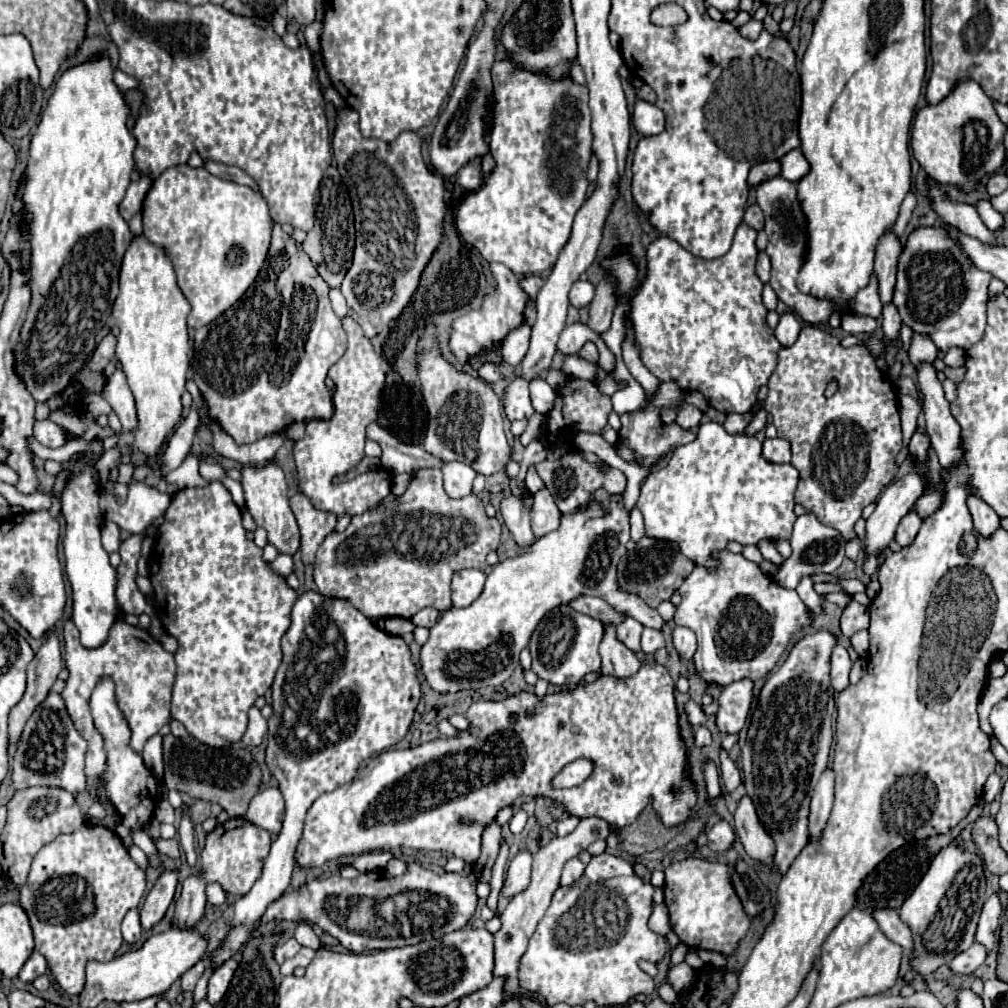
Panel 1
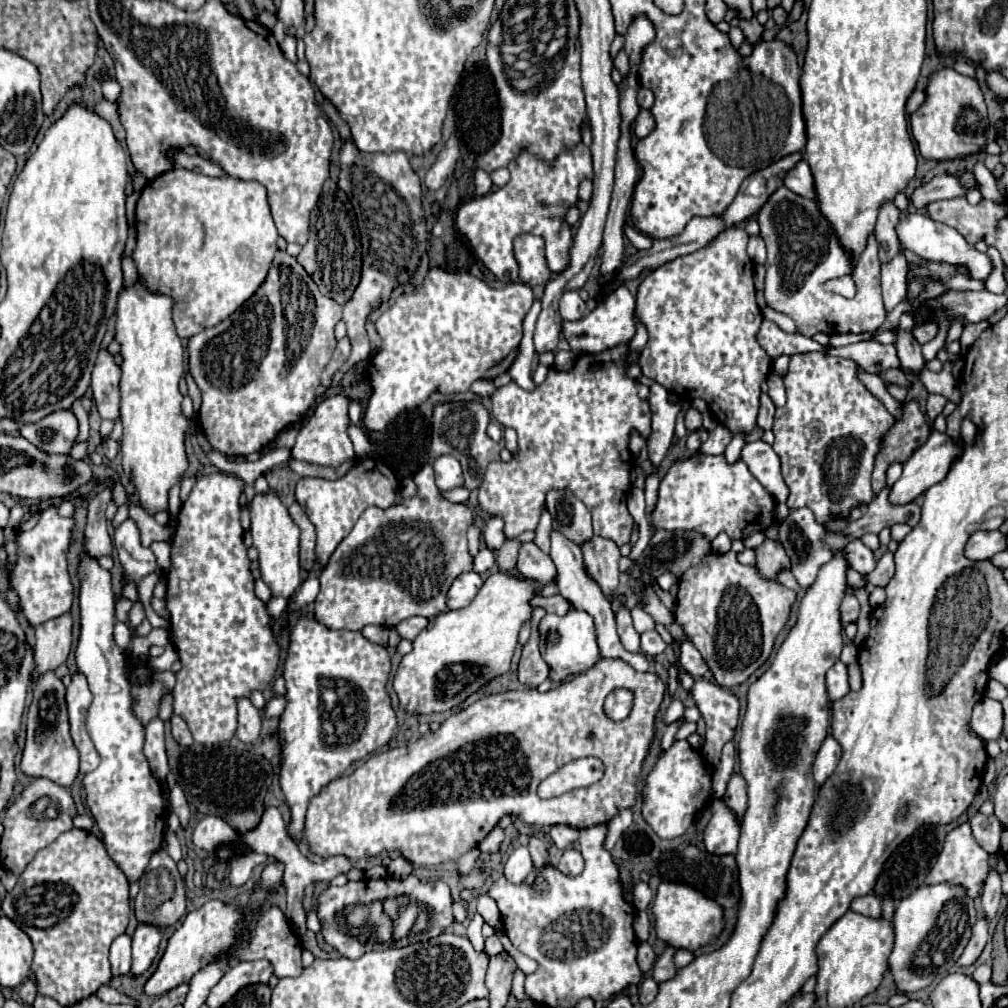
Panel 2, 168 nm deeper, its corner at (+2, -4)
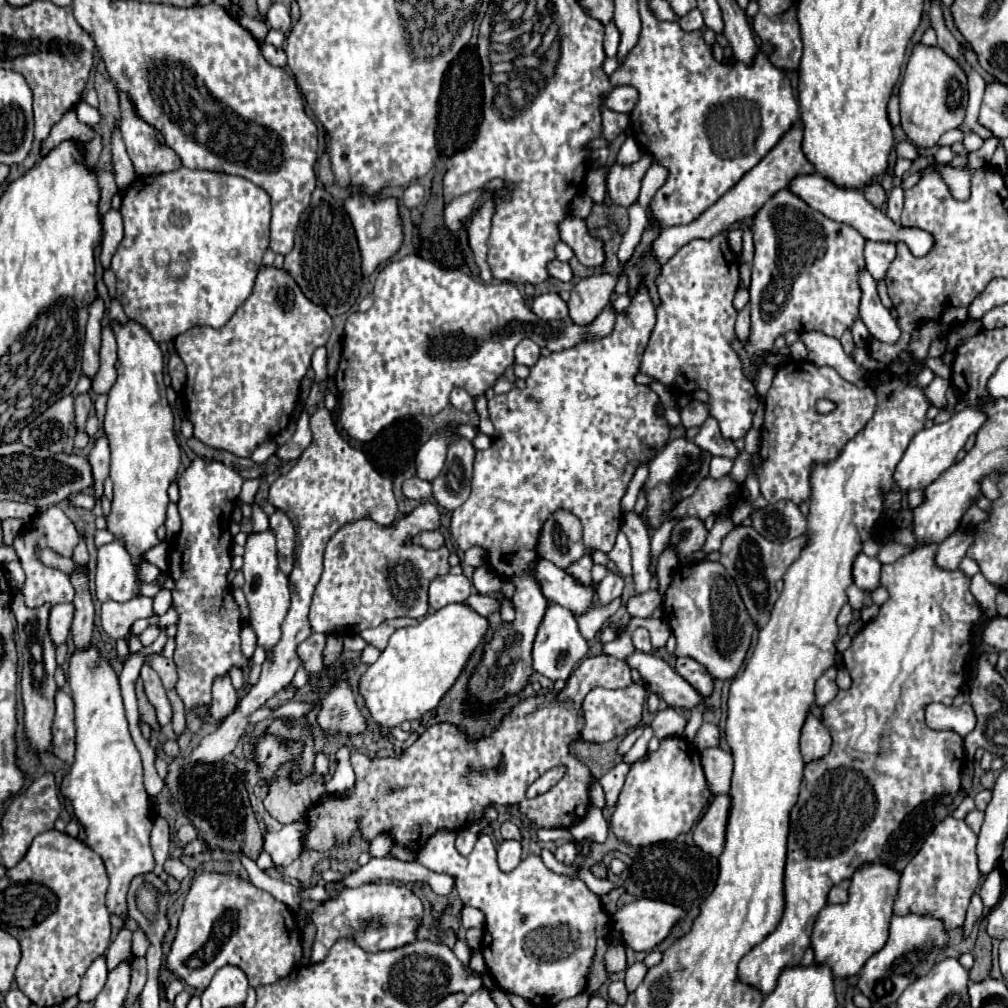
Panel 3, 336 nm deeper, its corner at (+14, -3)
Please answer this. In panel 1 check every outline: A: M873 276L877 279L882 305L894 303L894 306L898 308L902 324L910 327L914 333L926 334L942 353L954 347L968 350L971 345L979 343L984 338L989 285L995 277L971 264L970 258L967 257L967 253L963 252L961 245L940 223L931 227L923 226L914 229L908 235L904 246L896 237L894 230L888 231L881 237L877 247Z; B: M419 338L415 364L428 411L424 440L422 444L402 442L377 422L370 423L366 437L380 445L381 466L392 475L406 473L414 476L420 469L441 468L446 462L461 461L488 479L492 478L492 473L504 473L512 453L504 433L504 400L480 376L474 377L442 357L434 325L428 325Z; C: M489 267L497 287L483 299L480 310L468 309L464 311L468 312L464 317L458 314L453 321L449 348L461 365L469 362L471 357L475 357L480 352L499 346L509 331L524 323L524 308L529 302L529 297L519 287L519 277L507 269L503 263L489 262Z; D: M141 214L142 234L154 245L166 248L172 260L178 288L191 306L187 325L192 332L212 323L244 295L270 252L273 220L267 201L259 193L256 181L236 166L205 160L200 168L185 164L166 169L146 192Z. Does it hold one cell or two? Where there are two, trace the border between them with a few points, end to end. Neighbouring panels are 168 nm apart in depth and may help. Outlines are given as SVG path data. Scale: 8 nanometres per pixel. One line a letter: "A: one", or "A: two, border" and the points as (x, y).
A: two, border (903, 246), (897, 258), (892, 302)
B: two, border (421, 444), (428, 452), (447, 461)
C: one
D: two, border (203, 167), (216, 176), (244, 184), (258, 192)

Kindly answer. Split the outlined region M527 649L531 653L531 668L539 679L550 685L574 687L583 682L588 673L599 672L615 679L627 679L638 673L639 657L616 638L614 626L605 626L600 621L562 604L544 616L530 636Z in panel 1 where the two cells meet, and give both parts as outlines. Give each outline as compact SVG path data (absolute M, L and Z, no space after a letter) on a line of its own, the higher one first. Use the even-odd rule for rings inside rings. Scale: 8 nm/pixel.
M562 604L544 616L530 636L527 649L531 653L531 668L539 679L550 685L574 687L583 682L588 673L600 672L599 646L605 632L600 621Z
M605 626L599 652L601 657L599 674L615 677L615 679L634 677L643 663L636 653L618 641L614 626Z

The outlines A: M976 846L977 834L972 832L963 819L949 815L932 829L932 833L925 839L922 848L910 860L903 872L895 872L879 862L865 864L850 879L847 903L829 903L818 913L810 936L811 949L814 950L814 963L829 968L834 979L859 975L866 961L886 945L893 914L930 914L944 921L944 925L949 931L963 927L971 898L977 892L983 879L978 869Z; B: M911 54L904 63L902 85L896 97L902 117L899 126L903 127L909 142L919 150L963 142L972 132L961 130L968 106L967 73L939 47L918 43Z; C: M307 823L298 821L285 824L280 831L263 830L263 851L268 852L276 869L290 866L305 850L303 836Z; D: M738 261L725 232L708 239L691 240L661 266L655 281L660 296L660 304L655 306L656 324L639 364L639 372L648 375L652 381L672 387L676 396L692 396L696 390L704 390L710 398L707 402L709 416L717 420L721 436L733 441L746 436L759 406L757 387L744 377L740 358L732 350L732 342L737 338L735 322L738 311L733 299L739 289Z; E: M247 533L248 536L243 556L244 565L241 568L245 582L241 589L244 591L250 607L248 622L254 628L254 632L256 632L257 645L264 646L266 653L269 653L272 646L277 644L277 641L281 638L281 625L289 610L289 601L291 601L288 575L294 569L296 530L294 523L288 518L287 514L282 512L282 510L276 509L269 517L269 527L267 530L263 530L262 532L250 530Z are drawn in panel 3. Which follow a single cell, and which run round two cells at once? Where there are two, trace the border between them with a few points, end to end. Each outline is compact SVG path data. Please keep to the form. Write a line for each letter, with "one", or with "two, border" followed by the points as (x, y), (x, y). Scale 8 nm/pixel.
A: two, border (901, 873), (896, 885), (895, 896), (892, 900), (893, 913)
B: two, border (960, 129), (956, 127), (946, 131), (939, 138), (938, 145)
C: one
D: one
E: two, border (268, 527), (271, 527), (275, 532), (278, 564), (287, 575)

